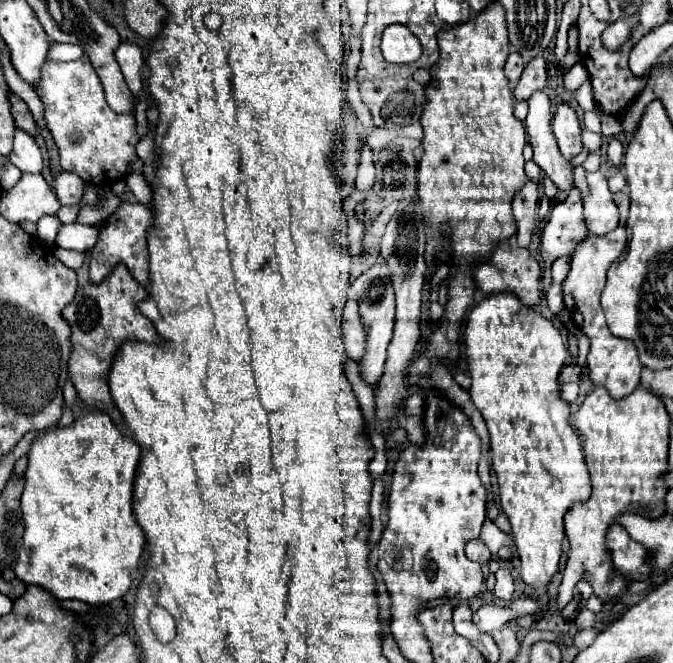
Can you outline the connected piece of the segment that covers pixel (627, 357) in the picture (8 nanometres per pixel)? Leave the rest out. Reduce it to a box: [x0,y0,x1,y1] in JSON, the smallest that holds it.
[562,191,642,399]

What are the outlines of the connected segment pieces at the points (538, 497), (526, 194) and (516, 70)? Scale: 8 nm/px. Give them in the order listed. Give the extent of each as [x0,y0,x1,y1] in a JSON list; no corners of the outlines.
[[464,293,590,589],[512,179,538,247],[504,49,524,87]]

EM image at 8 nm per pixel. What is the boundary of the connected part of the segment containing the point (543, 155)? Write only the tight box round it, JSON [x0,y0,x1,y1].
[524,89,572,193]

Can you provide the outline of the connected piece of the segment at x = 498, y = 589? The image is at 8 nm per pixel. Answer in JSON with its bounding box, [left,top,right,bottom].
[494,569,514,599]

